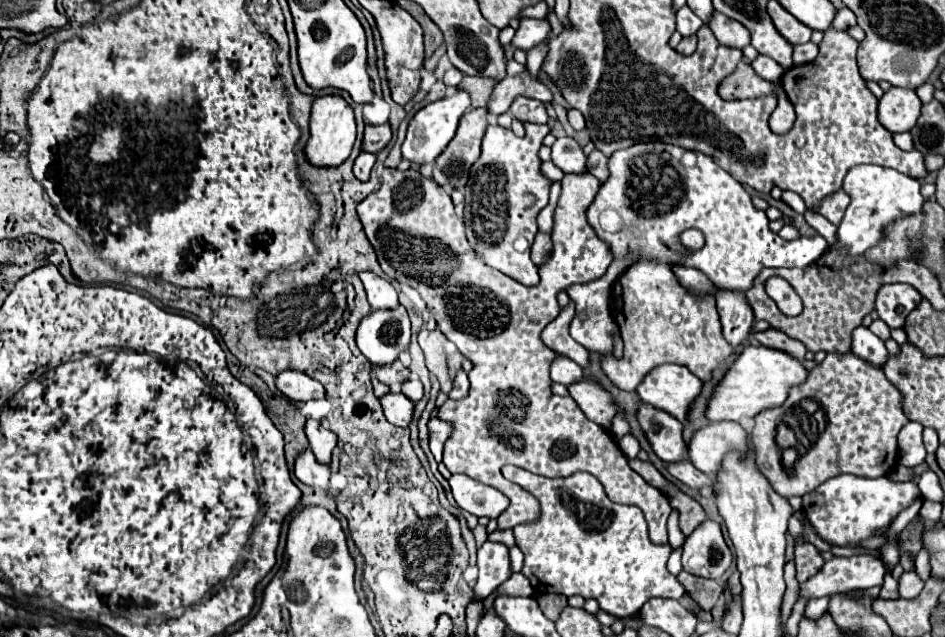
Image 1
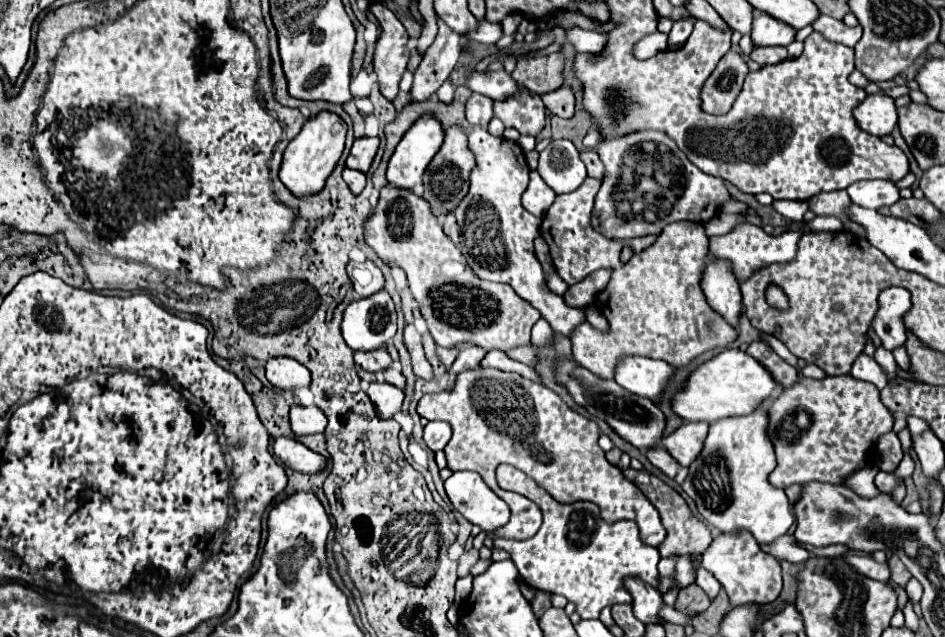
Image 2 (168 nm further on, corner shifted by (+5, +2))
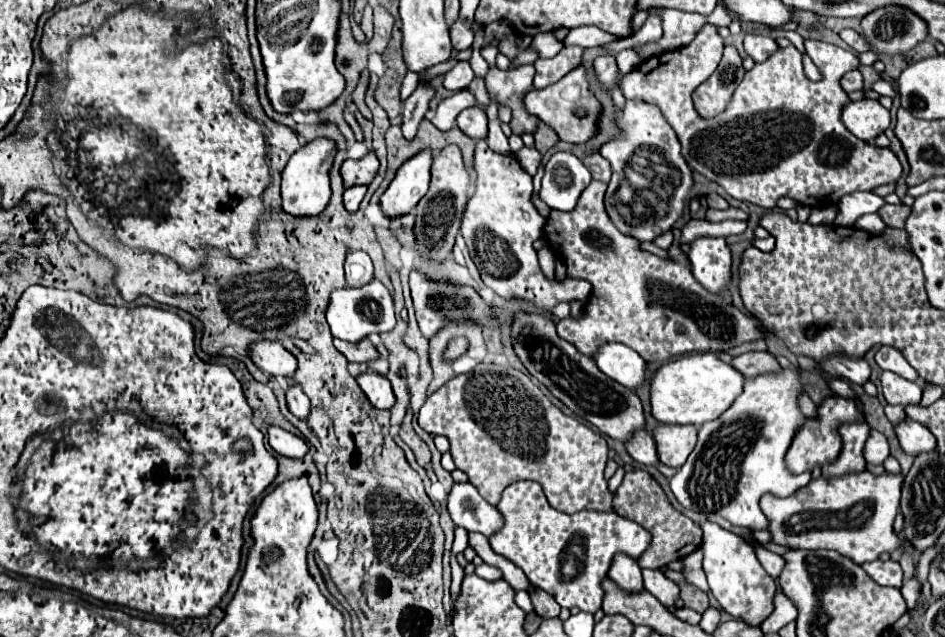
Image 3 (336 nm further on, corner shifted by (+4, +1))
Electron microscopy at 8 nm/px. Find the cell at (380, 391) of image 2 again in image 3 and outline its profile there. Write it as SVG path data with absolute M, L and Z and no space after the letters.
M367 371L367 373L357 377L357 383L359 383L359 387L363 389L363 393L367 395L367 399L371 401L373 407L391 409L395 405L395 393L393 393L387 377L373 373L373 371Z

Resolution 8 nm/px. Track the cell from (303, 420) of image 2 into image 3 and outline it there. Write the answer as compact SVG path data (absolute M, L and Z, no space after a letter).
M291 385L287 389L287 407L297 419L307 421L307 417L309 417L309 397L301 389L297 389L295 385Z

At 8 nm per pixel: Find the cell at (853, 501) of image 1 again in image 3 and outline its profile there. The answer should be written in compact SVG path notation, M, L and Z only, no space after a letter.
M871 431L867 445L865 445L865 459L871 465L883 465L883 461L889 457L889 443L883 433Z

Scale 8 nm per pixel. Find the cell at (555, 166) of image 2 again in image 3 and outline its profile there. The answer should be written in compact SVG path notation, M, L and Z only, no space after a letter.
M557 151L545 163L539 197L551 209L571 211L589 181L589 169L571 151Z

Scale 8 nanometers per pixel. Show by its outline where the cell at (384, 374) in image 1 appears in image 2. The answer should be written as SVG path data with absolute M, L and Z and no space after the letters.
M384 348L370 350L370 352L356 350L354 352L354 362L360 368L364 368L366 372L382 372L382 370L386 370L392 364L392 358L390 358L390 354Z

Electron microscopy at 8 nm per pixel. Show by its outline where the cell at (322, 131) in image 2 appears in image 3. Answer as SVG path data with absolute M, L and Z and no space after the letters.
M313 139L313 143L303 145L299 151L291 155L283 169L283 181L281 181L281 197L283 197L283 209L291 215L319 215L331 197L329 187L329 169L333 165L333 159L337 155L337 147L331 139Z

